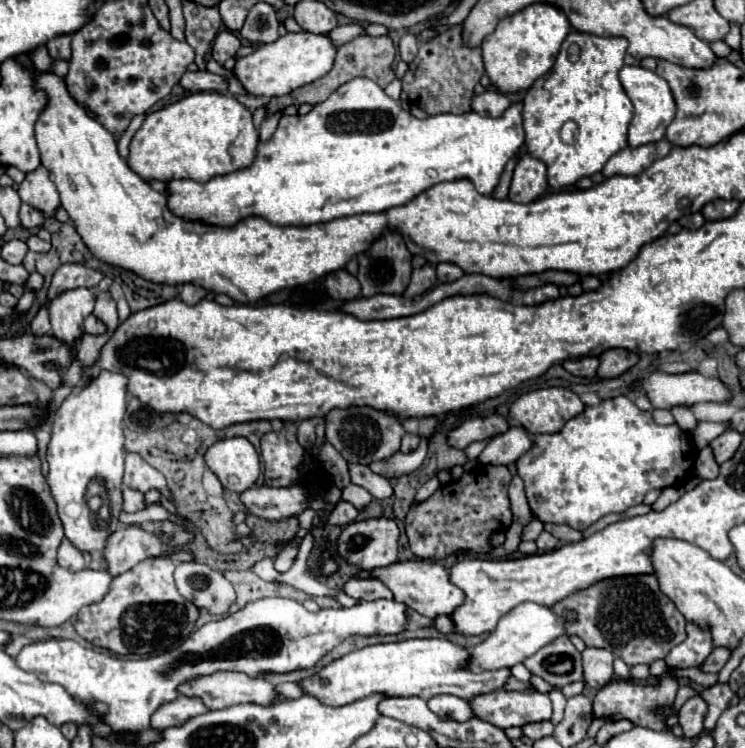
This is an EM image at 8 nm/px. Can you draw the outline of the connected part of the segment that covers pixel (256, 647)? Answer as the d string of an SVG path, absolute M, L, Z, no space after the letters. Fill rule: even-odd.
M264 598L256 600L252 604L246 604L242 610L238 610L232 616L226 616L218 622L208 622L206 626L198 628L188 640L182 644L182 648L176 648L172 652L164 652L160 656L142 658L142 660L124 660L114 658L110 654L104 654L94 648L84 648L74 640L46 640L38 644L24 646L22 652L16 656L16 664L26 672L36 672L44 676L44 682L60 684L72 694L74 698L82 702L104 702L108 704L108 714L104 722L112 726L116 732L142 732L150 728L150 714L164 702L170 702L178 696L176 686L180 682L186 682L194 676L212 674L218 670L244 670L248 676L262 676L264 672L292 672L298 668L312 668L326 652L330 652L334 646L338 646L342 640L346 640L352 634L398 634L402 632L406 624L406 606L398 604L396 600L374 600L366 602L360 600L352 608L326 608L318 612L308 612L300 602L288 600L288 598Z

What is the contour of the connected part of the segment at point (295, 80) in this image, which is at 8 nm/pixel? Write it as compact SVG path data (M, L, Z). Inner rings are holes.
M288 32L280 36L276 42L260 44L252 54L238 58L232 72L248 94L274 98L274 96L284 96L324 76L332 68L334 54L336 48L326 36L316 36L310 32L296 32L296 34Z

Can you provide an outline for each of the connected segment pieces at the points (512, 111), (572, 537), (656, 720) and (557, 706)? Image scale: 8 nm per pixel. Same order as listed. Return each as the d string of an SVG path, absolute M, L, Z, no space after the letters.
M356 78L340 86L328 100L316 104L306 116L282 116L272 138L258 146L260 158L240 172L216 176L204 184L194 180L166 182L168 210L186 222L202 222L220 228L236 226L248 216L262 216L278 226L304 226L402 206L438 182L462 178L470 180L480 194L490 196L506 162L518 156L524 146L522 102L510 104L498 118L480 116L470 110L464 114L436 114L420 120L406 112L400 102L386 96L374 80Z
M546 524L544 528L562 542L580 542L584 538L584 534L580 530L574 530L570 526L566 526L566 524Z
M666 670L656 682L646 682L646 684L630 682L630 680L612 680L598 690L592 702L594 718L608 718L612 722L630 720L632 724L646 726L652 730L670 730L666 726L668 714L664 714L664 708L670 708L674 704L676 692L678 692L678 680L670 670Z
M554 690L554 692L550 692L548 694L550 696L550 700L552 700L552 706L554 706L554 714L552 714L552 724L558 724L560 720L562 720L562 716L564 716L564 706L566 706L566 698L564 698L564 694L560 692L560 690Z

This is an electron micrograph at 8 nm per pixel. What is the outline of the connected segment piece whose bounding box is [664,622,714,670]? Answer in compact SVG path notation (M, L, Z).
M694 622L686 624L686 640L668 652L664 658L668 668L692 668L704 664L704 660L714 650L710 628L702 628Z

